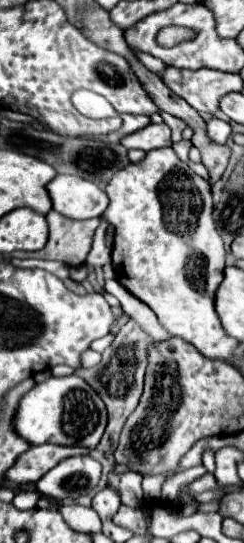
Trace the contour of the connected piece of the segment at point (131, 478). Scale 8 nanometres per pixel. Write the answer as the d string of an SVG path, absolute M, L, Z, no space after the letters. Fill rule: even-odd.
M113 471L109 473L109 485L115 487L121 493L121 501L131 507L139 507L143 501L141 479L143 477L139 473L125 473L125 475L115 475Z

